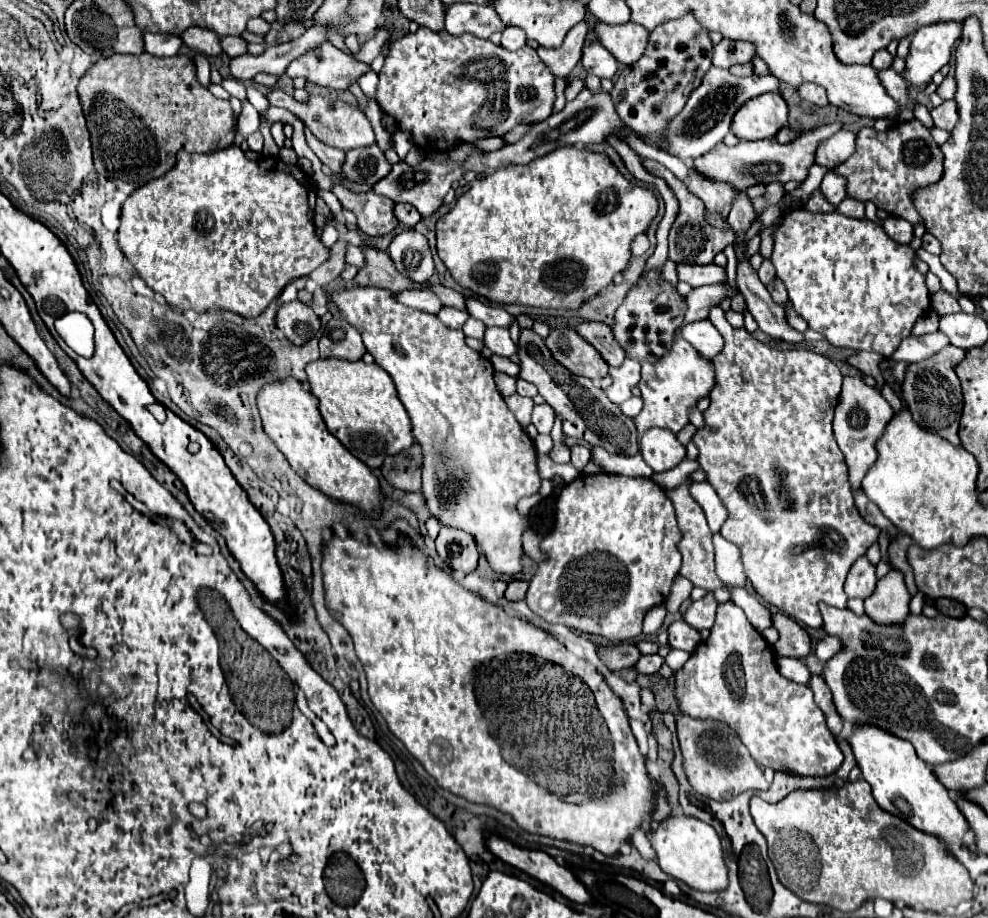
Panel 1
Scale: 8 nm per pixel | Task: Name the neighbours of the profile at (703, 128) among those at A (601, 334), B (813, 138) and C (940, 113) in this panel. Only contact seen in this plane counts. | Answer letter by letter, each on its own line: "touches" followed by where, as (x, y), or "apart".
A: apart
B: touches (705, 152)
C: apart

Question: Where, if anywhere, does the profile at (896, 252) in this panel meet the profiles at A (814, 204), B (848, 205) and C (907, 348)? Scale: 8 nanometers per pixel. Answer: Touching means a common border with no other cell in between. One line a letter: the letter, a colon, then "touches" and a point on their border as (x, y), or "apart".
A: touches (817, 212)
B: touches (848, 216)
C: touches (899, 344)

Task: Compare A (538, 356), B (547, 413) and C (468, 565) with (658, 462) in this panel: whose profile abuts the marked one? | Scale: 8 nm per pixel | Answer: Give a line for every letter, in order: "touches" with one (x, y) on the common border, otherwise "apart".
A: touches (638, 444)
B: apart
C: apart

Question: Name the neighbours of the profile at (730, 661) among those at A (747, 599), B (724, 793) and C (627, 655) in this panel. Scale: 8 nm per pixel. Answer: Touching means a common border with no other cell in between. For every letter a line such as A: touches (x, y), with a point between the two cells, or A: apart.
A: touches (746, 615)
B: touches (732, 728)
C: apart

